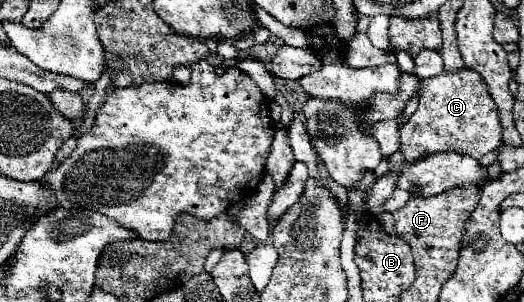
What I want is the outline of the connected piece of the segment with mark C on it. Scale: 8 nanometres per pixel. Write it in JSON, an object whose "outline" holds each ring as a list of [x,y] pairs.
{"outline":[[[464,69],[458,73],[442,73],[420,83],[420,105],[416,113],[408,119],[408,123],[400,125],[400,139],[402,139],[400,151],[406,157],[406,165],[410,165],[428,153],[440,153],[440,151],[454,151],[460,155],[486,155],[488,151],[500,147],[502,127],[496,105],[488,95],[486,83],[478,77],[476,71]]]}

